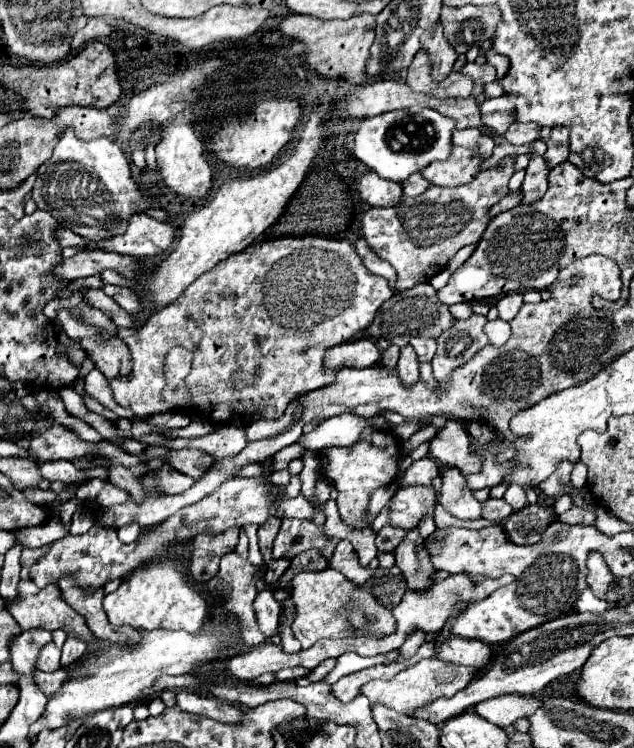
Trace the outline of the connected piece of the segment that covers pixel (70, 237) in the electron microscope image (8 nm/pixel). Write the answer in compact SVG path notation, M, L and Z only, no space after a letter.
M57 228L54 232L56 240L62 248L89 245L90 241L73 233L68 228Z

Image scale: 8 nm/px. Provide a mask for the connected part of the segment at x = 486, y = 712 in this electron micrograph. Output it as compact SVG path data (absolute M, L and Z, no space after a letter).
M507 695L507 697L493 697L487 701L481 701L475 705L475 711L491 721L497 727L513 725L519 717L529 717L539 707L539 697L519 697L519 695Z

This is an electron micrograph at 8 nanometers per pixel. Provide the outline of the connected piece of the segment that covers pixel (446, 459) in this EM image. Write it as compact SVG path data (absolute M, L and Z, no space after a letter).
M447 419L445 427L439 429L427 443L429 455L439 463L457 467L463 475L479 473L479 457L471 451L471 443L461 421Z

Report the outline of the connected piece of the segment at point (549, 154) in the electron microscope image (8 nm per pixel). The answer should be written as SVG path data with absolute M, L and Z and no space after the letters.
M553 127L547 139L547 151L543 155L547 169L565 163L569 157L569 127Z

